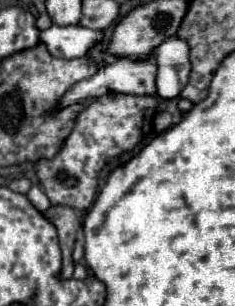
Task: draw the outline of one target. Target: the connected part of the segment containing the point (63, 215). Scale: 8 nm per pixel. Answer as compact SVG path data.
M52 206L44 212L44 216L54 224L54 228L58 230L58 238L60 238L60 248L62 248L62 270L60 276L62 278L72 278L72 248L74 248L74 240L76 240L76 232L80 228L80 220L76 216L76 212L72 208L66 206Z

